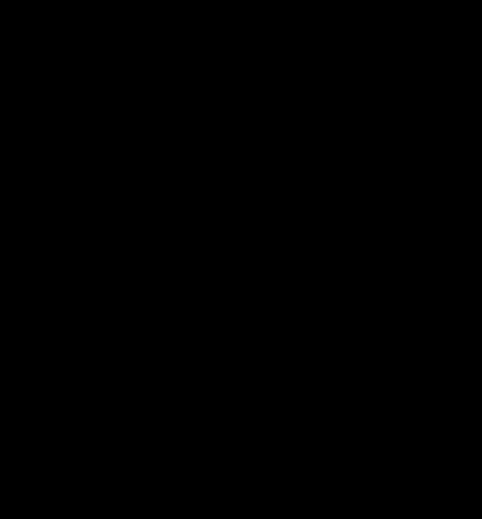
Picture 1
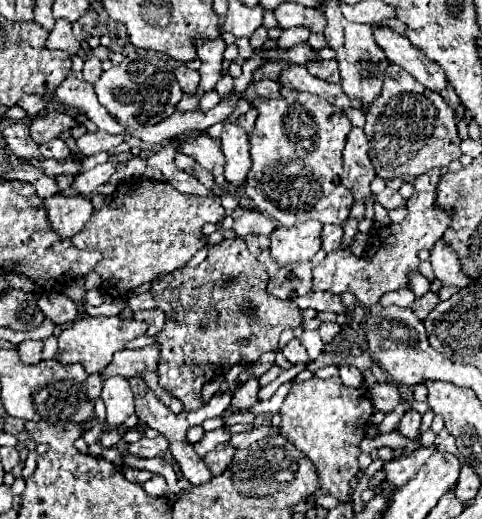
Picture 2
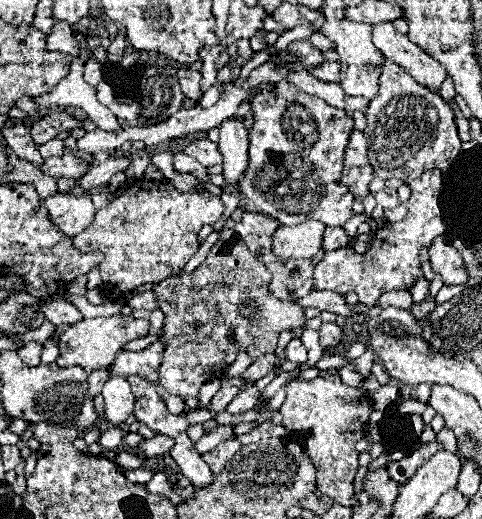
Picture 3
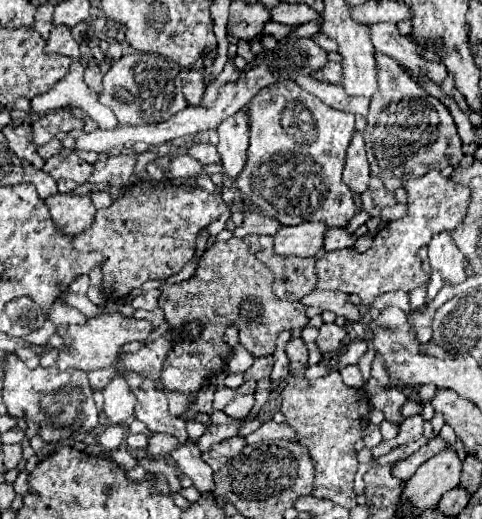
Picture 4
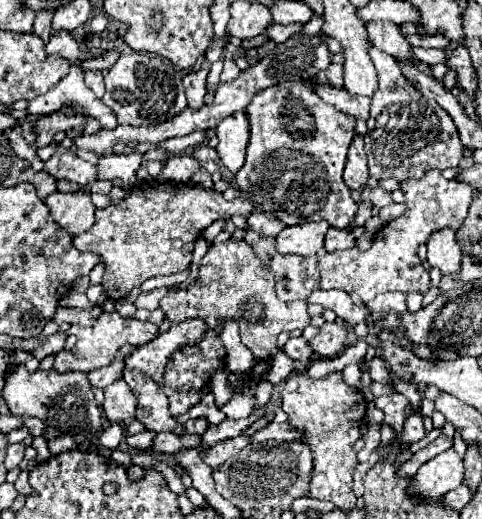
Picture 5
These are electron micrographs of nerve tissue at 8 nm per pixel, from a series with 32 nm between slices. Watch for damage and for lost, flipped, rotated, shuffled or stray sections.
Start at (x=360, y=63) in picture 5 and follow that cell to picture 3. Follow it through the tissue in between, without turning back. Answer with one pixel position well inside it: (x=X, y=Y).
(x=362, y=64)

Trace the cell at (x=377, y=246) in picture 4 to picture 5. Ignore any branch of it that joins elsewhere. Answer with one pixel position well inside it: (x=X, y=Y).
(x=433, y=204)

